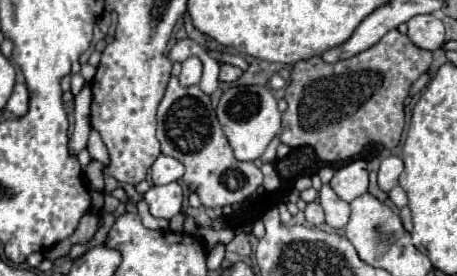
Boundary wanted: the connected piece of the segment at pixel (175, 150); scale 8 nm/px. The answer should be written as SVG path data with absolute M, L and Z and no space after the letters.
M177 77L169 79L165 97L157 109L157 139L161 153L175 157L185 165L183 181L191 191L197 191L205 207L223 207L249 199L263 183L261 169L255 163L235 159L223 129L219 127L215 109L207 93L199 85L183 87Z

